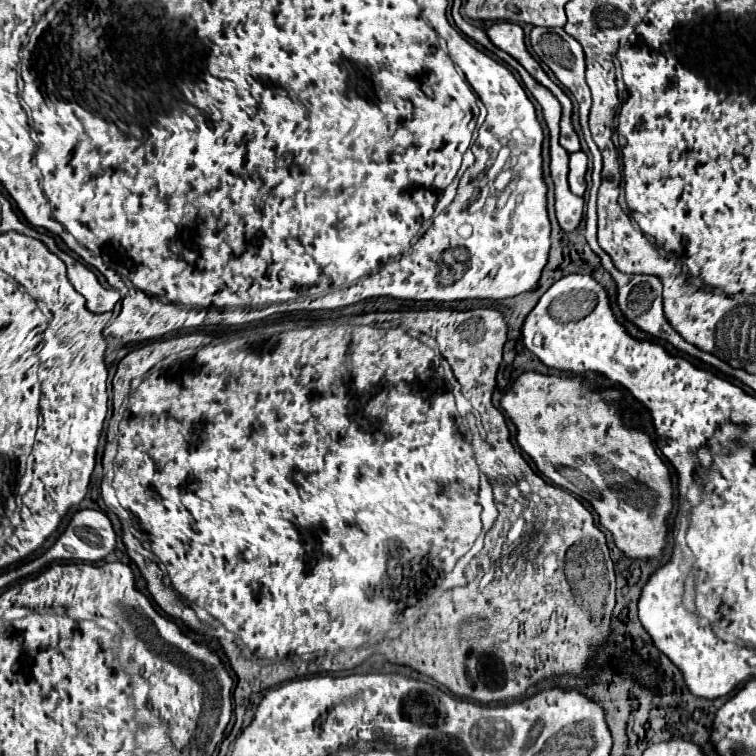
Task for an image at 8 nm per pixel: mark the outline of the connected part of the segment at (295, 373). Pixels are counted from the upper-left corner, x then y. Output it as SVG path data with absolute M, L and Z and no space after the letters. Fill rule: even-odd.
M445 308L413 312L415 313L416 320L410 320L408 326L410 326L410 330L416 331L404 332L404 329L399 325L399 321L402 321L401 319L403 318L400 318L400 320L385 321L385 312L380 311L356 316L343 316L335 320L312 320L312 323L308 319L304 319L304 323L303 320L299 320L299 322L294 320L280 320L273 324L275 326L274 333L272 333L270 328L264 326L261 328L241 330L222 336L196 332L190 334L190 336L159 340L161 342L156 341L154 344L146 344L146 346L142 346L142 348L132 350L132 352L130 352L128 356L124 356L124 358L120 360L120 364L118 364L116 376L114 376L114 380L112 380L112 388L114 388L114 390L112 390L112 392L114 392L113 414L110 418L110 424L108 424L106 450L104 450L104 458L102 458L102 464L104 464L102 498L104 498L106 506L108 506L114 514L120 516L120 520L122 520L122 530L124 530L126 552L128 552L128 556L138 564L142 576L144 576L146 582L148 582L148 590L150 590L152 598L156 600L156 604L158 604L168 616L180 618L180 620L182 620L184 624L188 624L190 628L217 638L218 641L220 640L220 644L224 646L224 652L226 652L226 656L228 656L228 660L230 660L234 672L238 674L238 686L236 686L236 690L234 690L238 720L236 720L236 724L234 724L234 734L238 734L238 730L240 730L240 726L242 726L242 714L244 714L244 710L246 710L246 706L248 706L248 700L250 700L252 692L270 689L272 686L280 684L280 680L292 680L290 676L306 676L306 674L324 672L324 660L330 660L330 656L336 654L336 652L338 652L336 672L338 672L338 670L352 670L352 668L356 668L358 664L362 664L366 658L372 656L372 654L370 654L370 646L368 646L368 648L360 648L360 646L364 646L366 642L372 642L372 640L376 642L378 638L382 638L382 636L384 636L388 630L392 630L392 628L406 628L406 652L402 652L402 648L398 648L398 666L406 666L406 668L412 668L412 670L416 670L416 672L420 672L420 674L424 674L424 676L430 676L430 678L434 678L436 682L440 682L442 686L446 686L452 694L456 694L456 696L460 696L460 698L468 698L468 700L480 702L480 704L498 704L498 702L506 702L506 700L518 700L518 698L522 698L522 696L526 694L526 690L528 690L530 686L534 686L534 684L538 684L538 682L542 682L542 680L546 680L546 678L552 678L552 676L570 674L570 676L584 678L582 672L590 672L590 670L592 670L592 662L594 662L596 656L598 656L598 648L602 648L602 646L608 644L608 638L610 638L610 632L612 632L612 612L614 612L614 606L616 606L616 576L614 576L612 558L610 558L610 554L608 554L606 538L604 538L604 534L596 528L594 518L592 518L592 512L590 512L576 496L572 496L568 490L560 490L558 486L546 484L544 478L540 478L540 474L536 474L534 468L528 466L528 462L522 458L522 454L510 444L510 432L508 432L508 428L506 428L506 418L504 418L504 414L502 414L498 408L494 408L494 404L492 404L492 394L494 394L494 390L496 390L496 374L498 374L500 362L502 362L502 348L504 348L504 344L506 344L508 324L504 322L502 314L500 314L498 310L492 310L492 308L474 308L474 310L468 310L468 312L456 312L456 310L447 310ZM419 334L428 334L428 336L432 336L432 338L436 340L438 348L440 348L440 352L442 352L441 361L445 359L448 364L450 364L450 368L452 368L456 380L462 384L462 394L466 396L467 402L472 402L472 410L467 413L465 417L462 418L460 414L458 414L458 410L456 410L452 386L448 384L448 380L446 380L446 376L444 376L444 368L442 368L442 364L440 364L440 358L436 356L436 352L434 352L432 348L428 348L424 342L418 340ZM486 498L490 498L490 502L492 502L492 506L494 506L494 522L492 522L490 532L484 532L484 506L482 506L482 504L484 504ZM582 540L596 540L598 548L590 548L588 568L578 568L578 576L574 576L574 580L570 580L570 578L568 578L570 570L568 570L568 564L566 564L566 562L568 562L568 560L566 560L568 548L574 546L576 542L582 542ZM306 542L310 542L310 544L314 546L314 558L316 558L318 562L316 562L316 560L310 560L310 548L304 548ZM478 542L480 542L480 548L478 548L478 550L472 554L472 558L470 558L468 554L474 550L474 546L476 546ZM382 580L386 580L386 588L390 588L390 596L394 596L398 602L392 600L390 596L386 596L386 594L380 590ZM186 600L192 600L196 606L204 608L210 616L216 618L215 622L218 620L219 625L217 627L211 627L204 624L204 622L196 616L196 612L194 612L188 604L185 604ZM234 634L240 636L240 640L242 640L242 642L246 644L246 648L252 652L250 656L246 657L242 654L242 648L238 646L239 643L236 644Z

